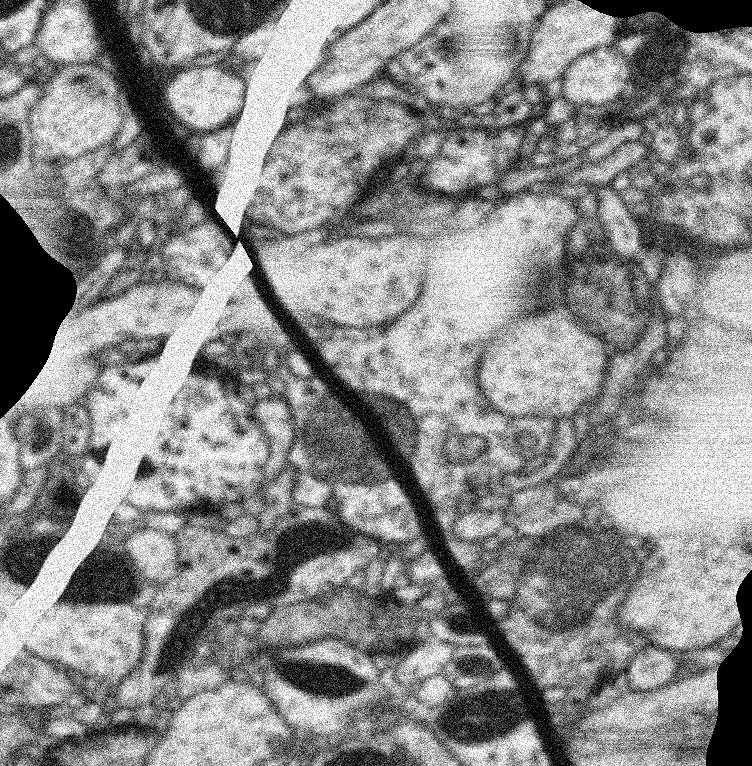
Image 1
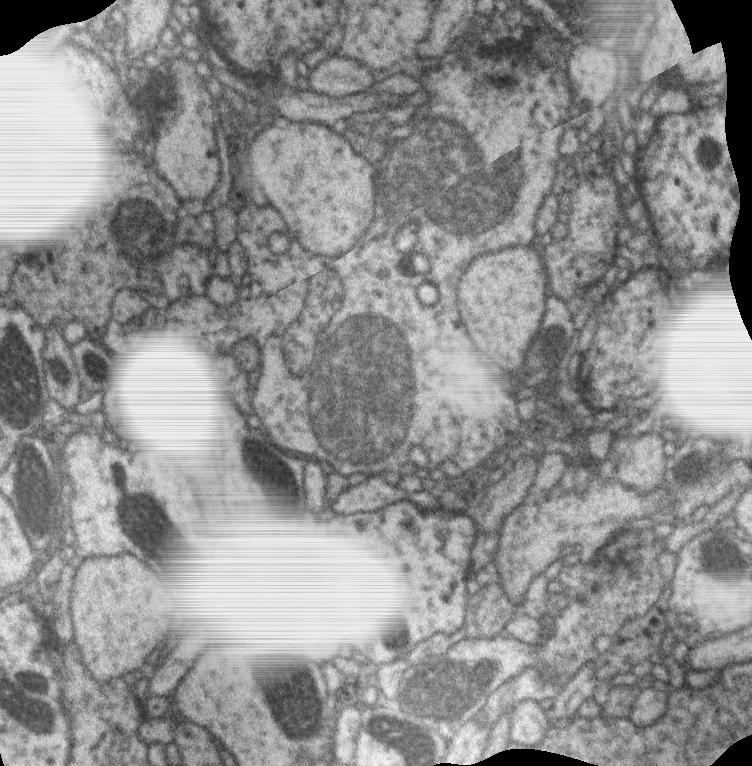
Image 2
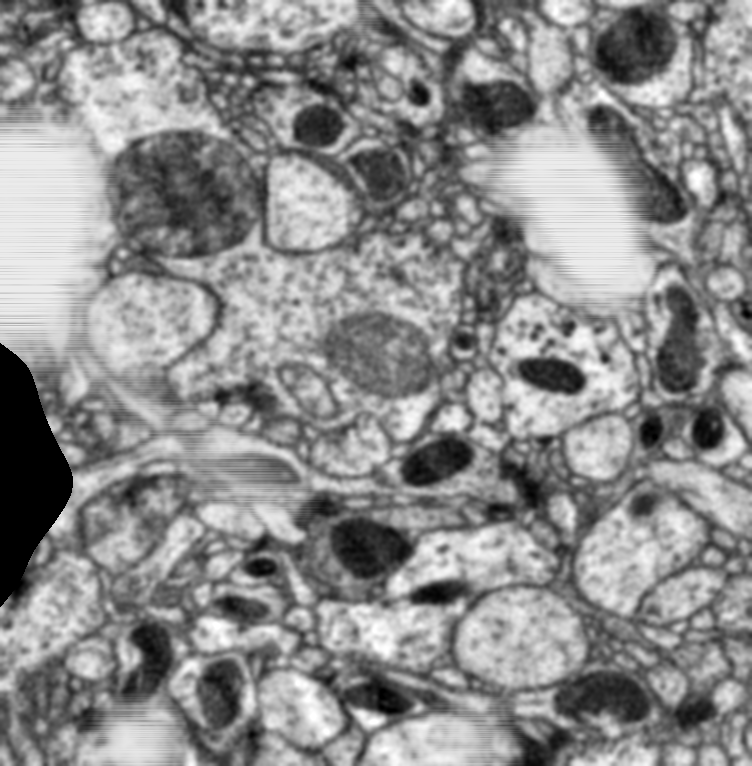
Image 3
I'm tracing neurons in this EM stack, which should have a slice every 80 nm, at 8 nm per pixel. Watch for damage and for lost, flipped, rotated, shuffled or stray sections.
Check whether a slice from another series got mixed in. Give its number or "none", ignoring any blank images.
none

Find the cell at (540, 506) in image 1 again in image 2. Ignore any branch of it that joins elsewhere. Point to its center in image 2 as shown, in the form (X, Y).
(200, 230)

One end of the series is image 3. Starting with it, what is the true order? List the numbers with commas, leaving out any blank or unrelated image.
3, 2, 1

